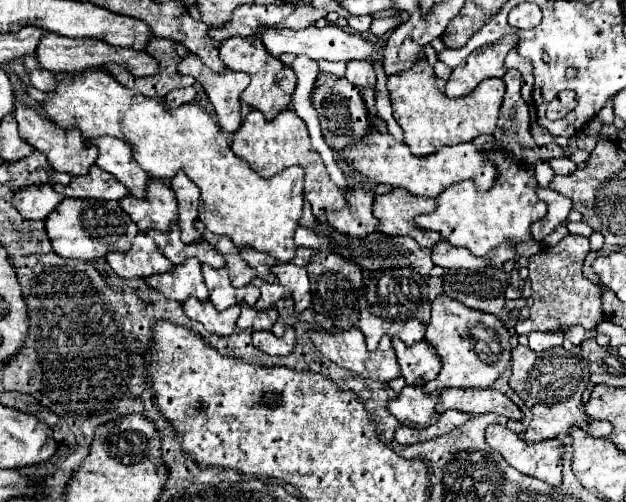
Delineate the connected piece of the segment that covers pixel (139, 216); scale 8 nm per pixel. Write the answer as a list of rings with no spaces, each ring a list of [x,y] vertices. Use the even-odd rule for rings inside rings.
[[[149,180],[147,196],[143,200],[127,196],[119,204],[137,224],[139,232],[147,232],[151,228],[169,232],[169,228],[177,224],[177,200],[173,190],[159,180]]]

